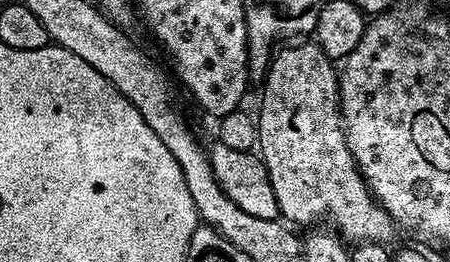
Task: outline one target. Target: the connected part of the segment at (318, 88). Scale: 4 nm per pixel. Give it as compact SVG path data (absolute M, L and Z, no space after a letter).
M315 42L309 44L297 44L294 48L282 47L280 51L274 55L273 59L269 61L269 71L265 75L263 87L265 89L261 92L261 113L256 113L255 119L257 122L257 142L256 147L259 149L259 159L265 165L265 169L269 171L269 181L271 182L271 190L275 190L275 202L277 203L277 211L290 225L298 226L297 224L311 224L316 225L316 220L321 220L324 216L330 216L333 219L332 227L346 241L364 242L370 240L376 244L388 245L389 240L393 240L399 233L398 225L389 216L389 211L382 206L377 197L369 191L368 184L365 183L365 177L361 175L360 168L357 163L353 161L353 155L347 144L345 137L345 126L341 122L341 81L339 79L338 65L327 55L326 52Z

